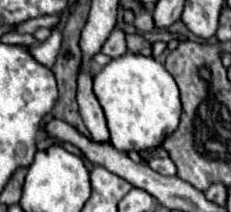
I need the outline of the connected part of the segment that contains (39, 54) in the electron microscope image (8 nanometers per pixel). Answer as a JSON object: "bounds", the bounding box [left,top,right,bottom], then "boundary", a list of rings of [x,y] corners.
{"bounds":[30,32,60,68],"boundary":[[[52,32],[52,36],[46,42],[42,42],[38,48],[34,48],[30,54],[38,64],[52,68],[56,56],[58,56],[58,46],[60,46],[60,32]]]}

